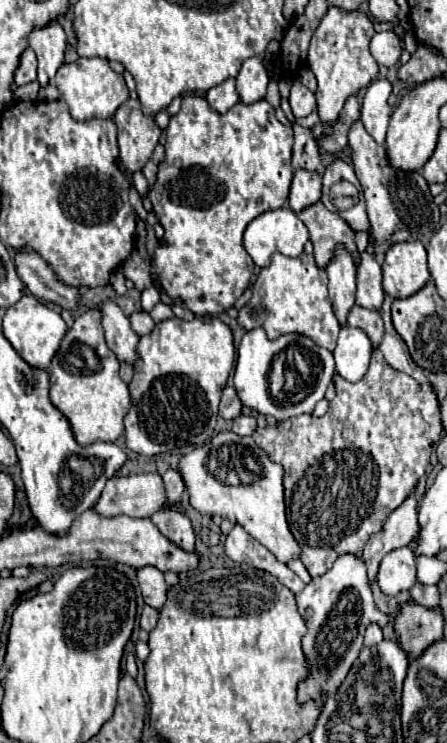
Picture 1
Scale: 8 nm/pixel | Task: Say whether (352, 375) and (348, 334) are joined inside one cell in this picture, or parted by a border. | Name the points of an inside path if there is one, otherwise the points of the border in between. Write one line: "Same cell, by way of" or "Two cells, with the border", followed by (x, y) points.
Same cell, by way of (362, 351)

